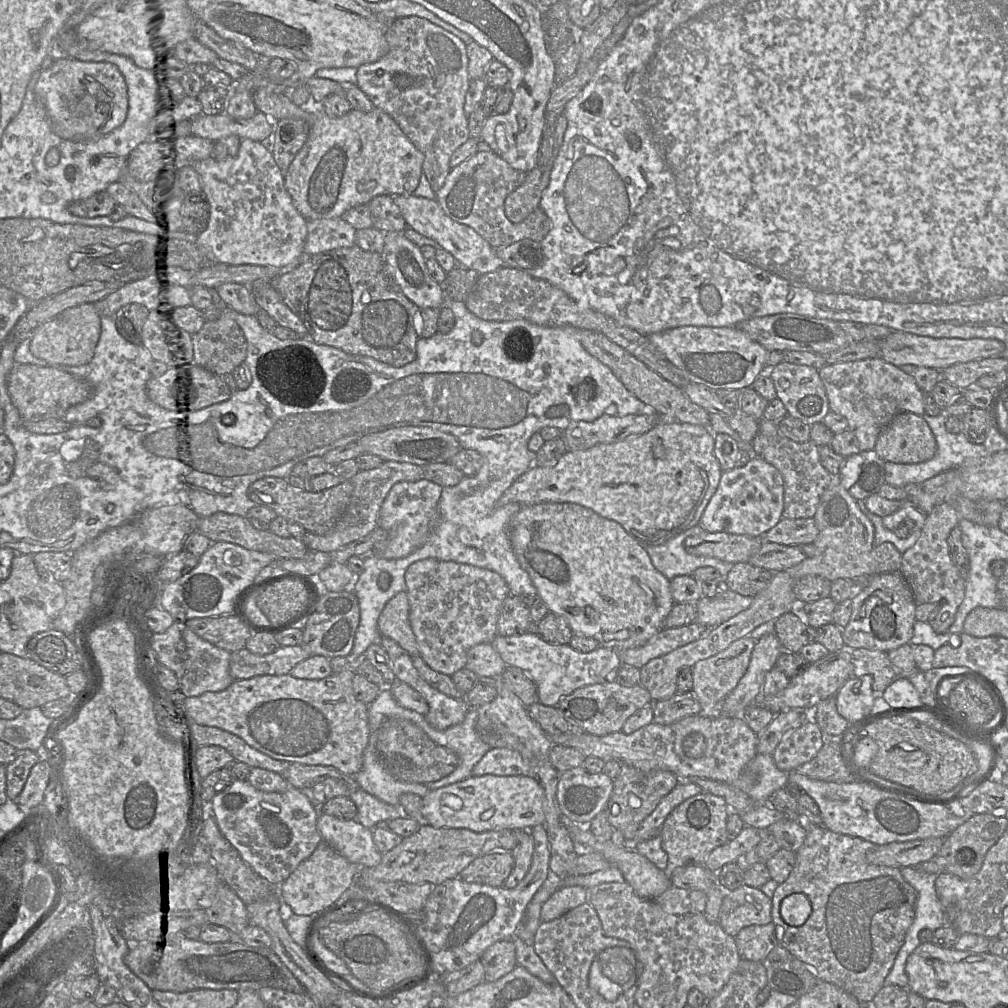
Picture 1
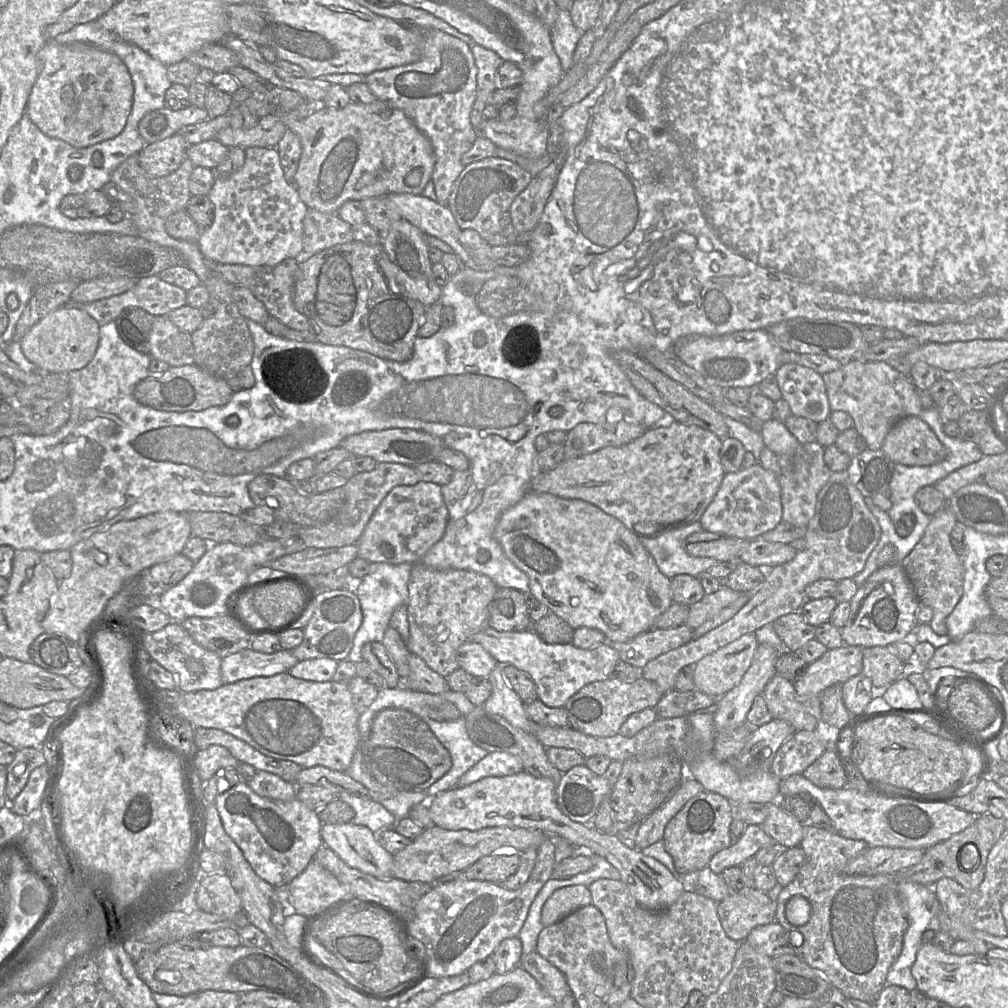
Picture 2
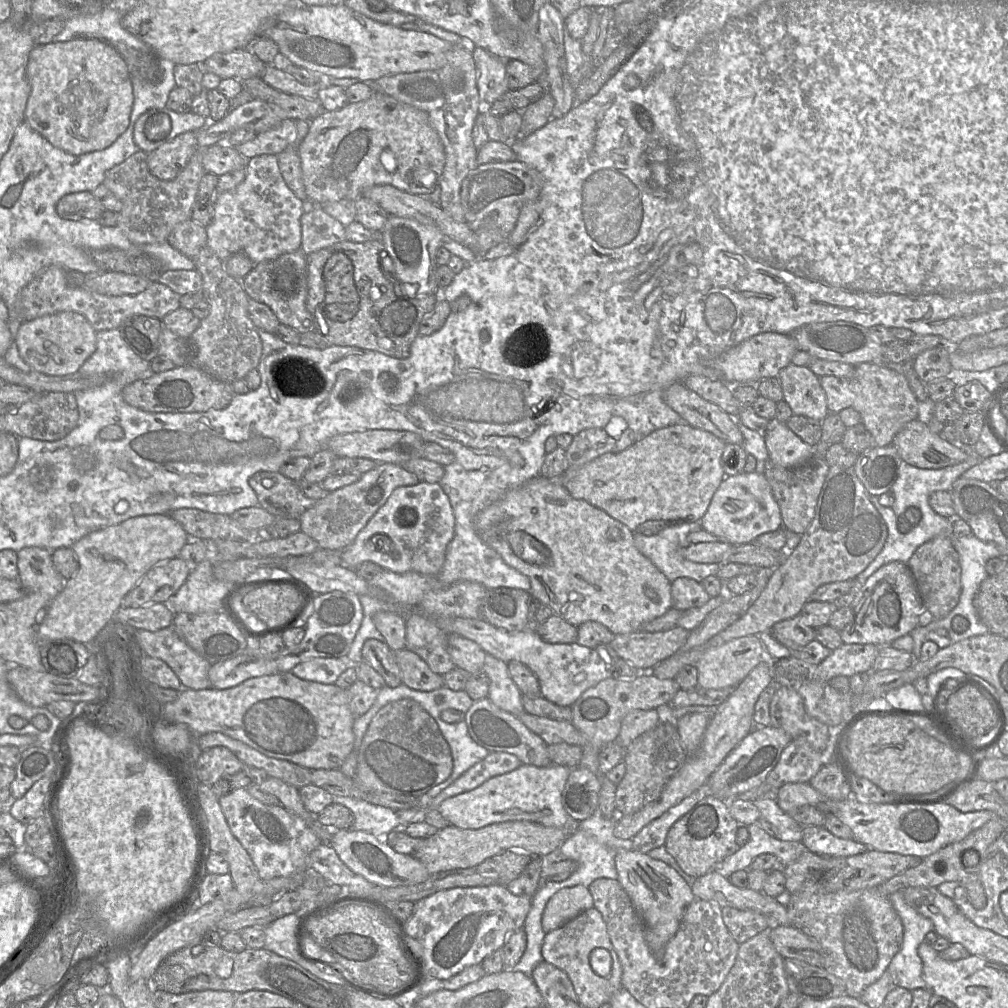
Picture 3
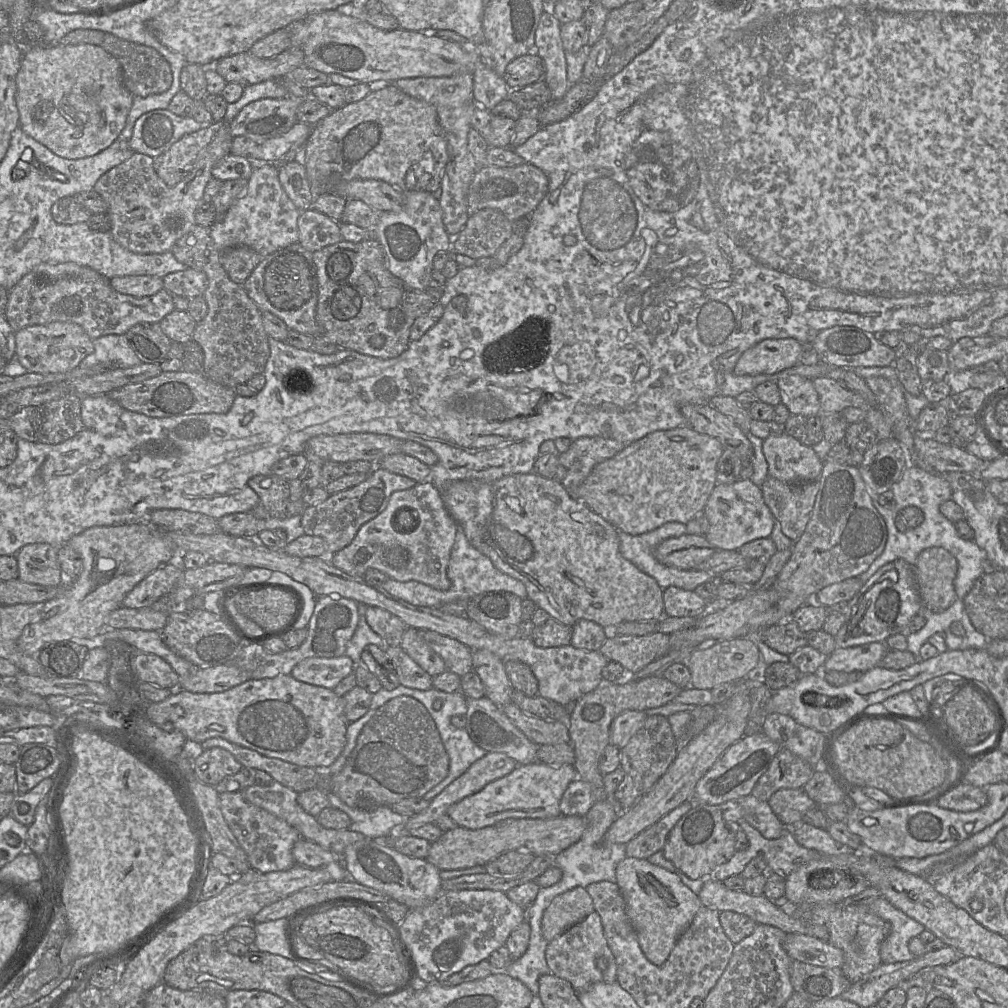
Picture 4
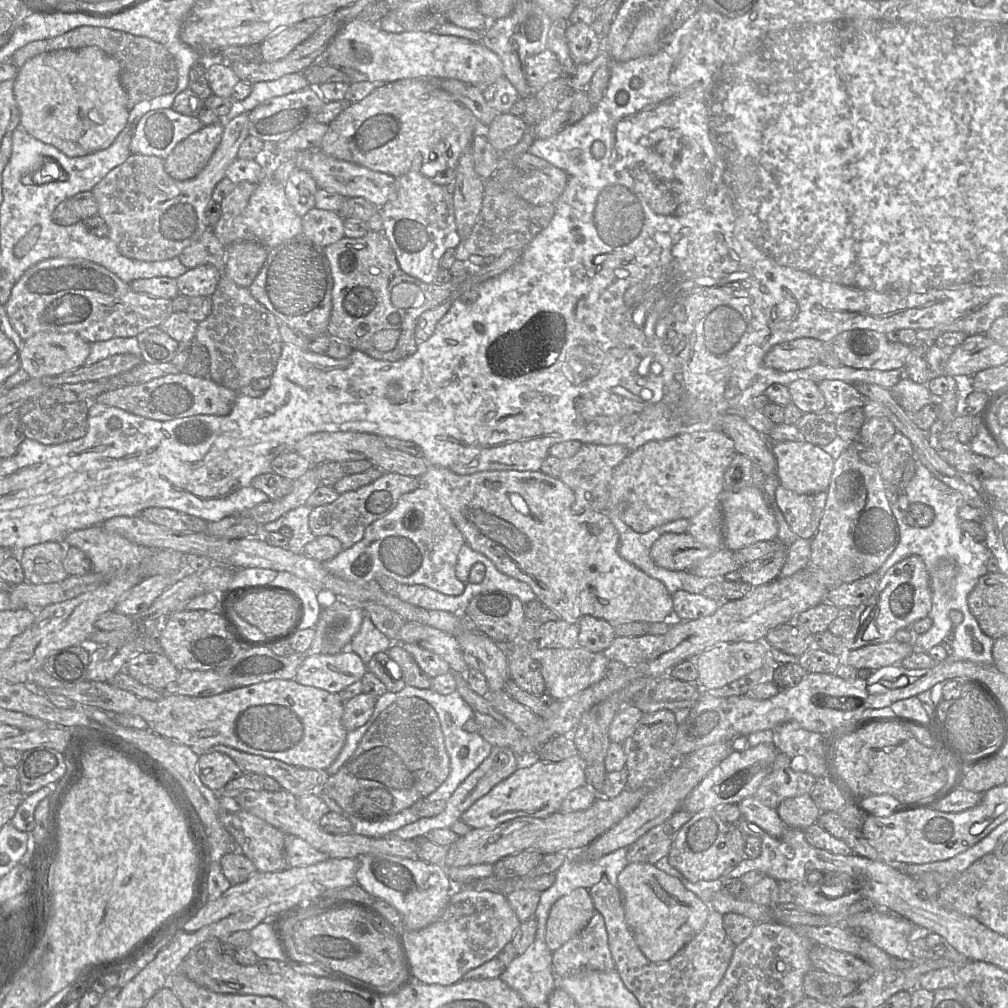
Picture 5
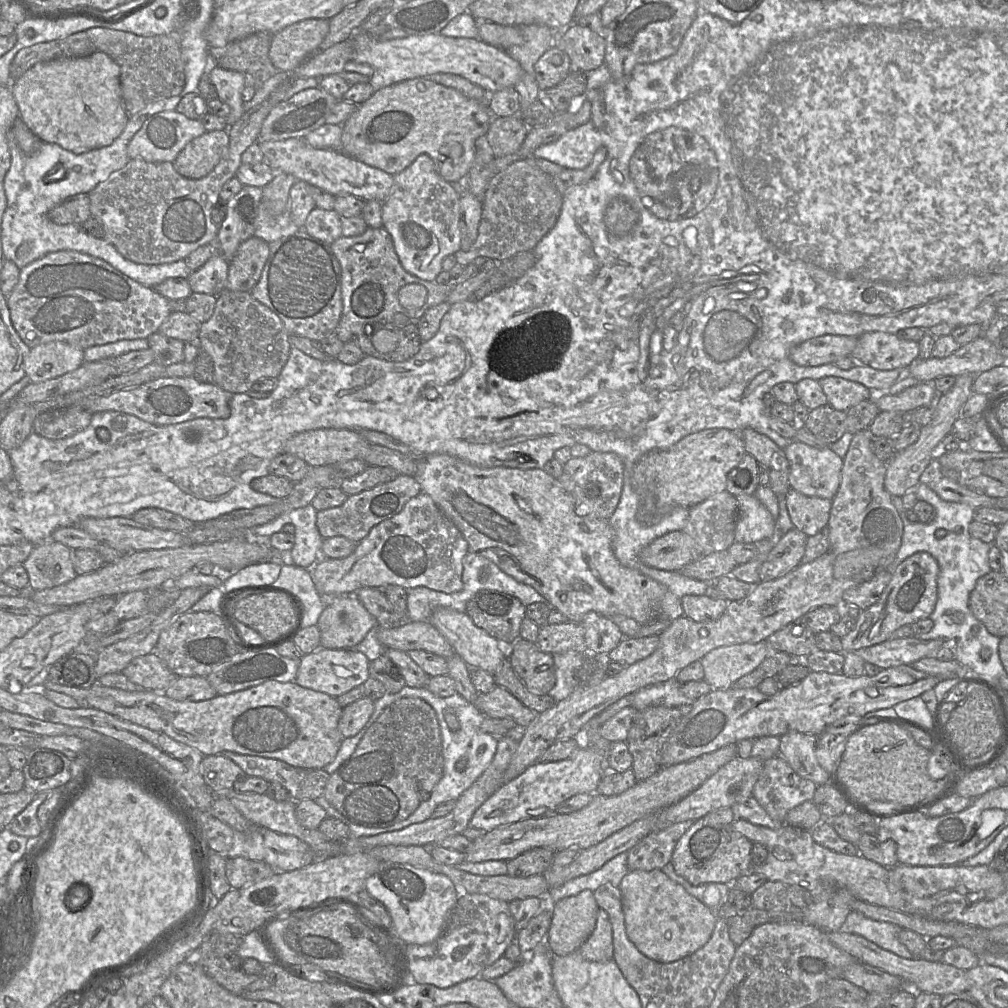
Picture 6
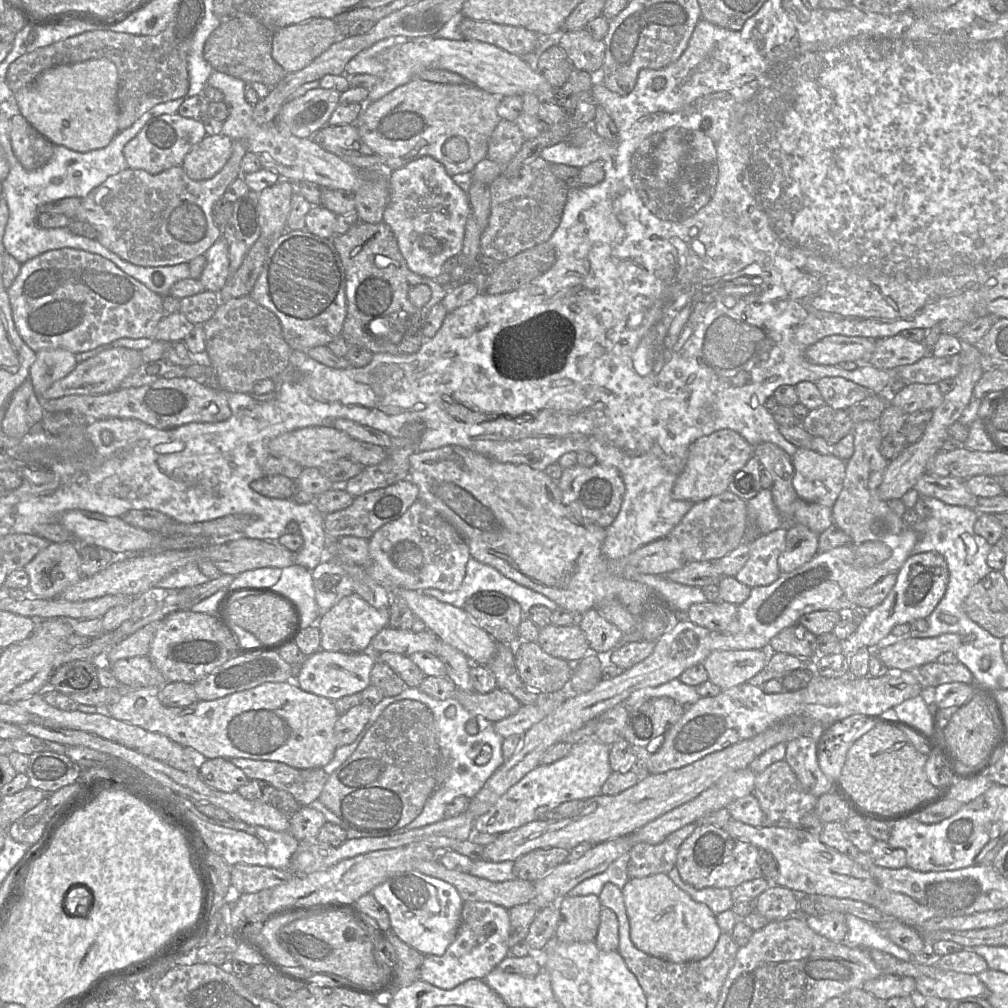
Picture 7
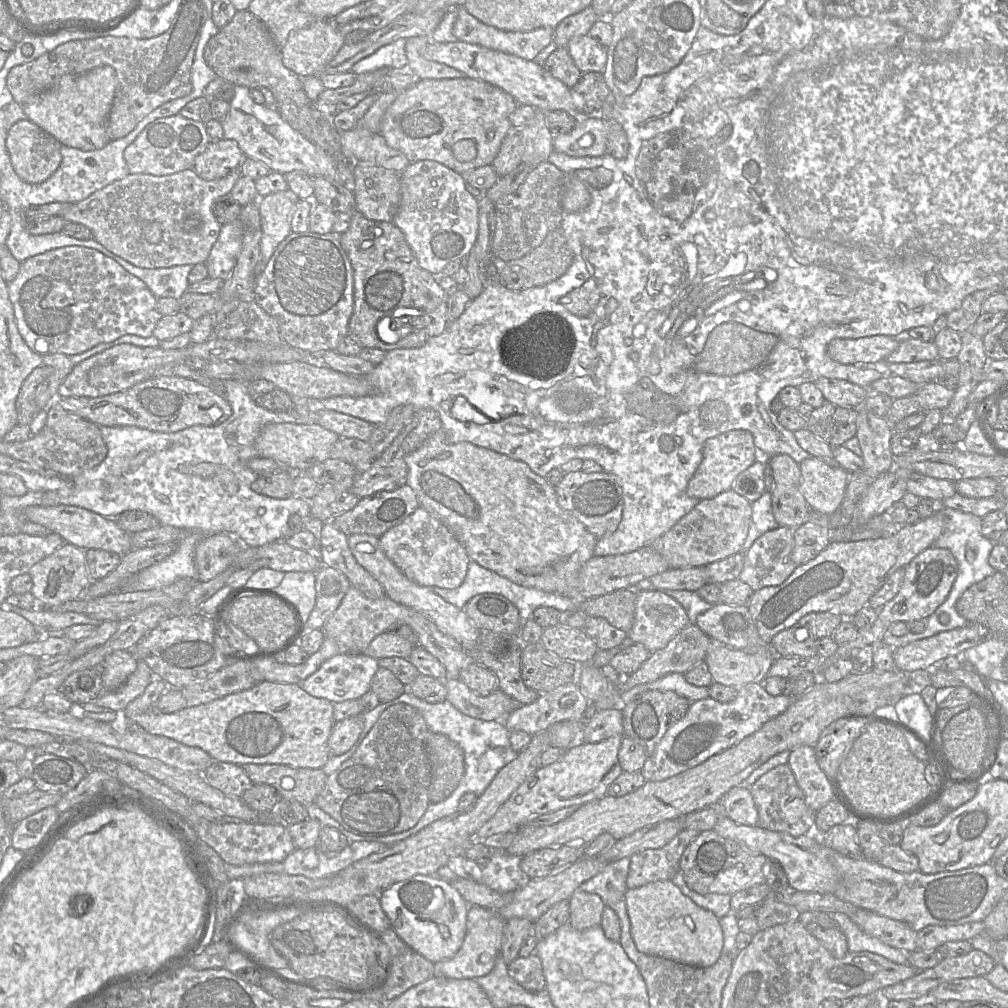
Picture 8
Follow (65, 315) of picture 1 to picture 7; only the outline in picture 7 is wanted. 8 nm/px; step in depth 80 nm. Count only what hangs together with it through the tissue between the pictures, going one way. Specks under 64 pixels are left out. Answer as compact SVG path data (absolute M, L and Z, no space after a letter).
M42 349L36 352L36 360L30 367L29 379L38 395L57 380L65 377L78 364L75 354L64 349Z

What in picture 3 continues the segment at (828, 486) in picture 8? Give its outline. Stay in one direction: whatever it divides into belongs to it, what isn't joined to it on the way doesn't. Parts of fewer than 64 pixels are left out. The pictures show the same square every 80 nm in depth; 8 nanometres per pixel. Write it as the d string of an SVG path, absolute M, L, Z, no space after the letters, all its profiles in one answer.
M776 423L765 434L769 458L784 468L795 468L810 463L815 457L815 447L802 441L785 423Z

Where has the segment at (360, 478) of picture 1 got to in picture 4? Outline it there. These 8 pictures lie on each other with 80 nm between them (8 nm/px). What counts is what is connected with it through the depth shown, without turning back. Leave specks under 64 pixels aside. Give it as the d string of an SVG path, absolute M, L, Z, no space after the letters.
M376 466L366 480L346 490L330 494L323 502L306 506L301 514L301 525L304 533L323 538L327 545L328 555L349 545L363 524L383 512L395 491L406 490L417 484L415 480L403 475L392 473Z

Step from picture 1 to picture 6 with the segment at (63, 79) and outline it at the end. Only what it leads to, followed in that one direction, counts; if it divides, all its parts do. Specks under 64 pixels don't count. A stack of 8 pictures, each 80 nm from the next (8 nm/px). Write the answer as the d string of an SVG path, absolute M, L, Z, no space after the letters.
M104 52L39 62L11 82L11 91L18 105L19 117L38 138L75 154L109 146L129 120L121 93L120 67Z

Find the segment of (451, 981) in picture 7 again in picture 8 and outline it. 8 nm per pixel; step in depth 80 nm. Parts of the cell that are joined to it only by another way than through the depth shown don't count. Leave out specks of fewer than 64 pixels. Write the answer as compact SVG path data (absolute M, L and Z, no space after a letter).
M470 905L467 912L466 935L457 953L450 959L434 963L434 976L452 979L473 979L489 974L500 955L506 921L498 910Z

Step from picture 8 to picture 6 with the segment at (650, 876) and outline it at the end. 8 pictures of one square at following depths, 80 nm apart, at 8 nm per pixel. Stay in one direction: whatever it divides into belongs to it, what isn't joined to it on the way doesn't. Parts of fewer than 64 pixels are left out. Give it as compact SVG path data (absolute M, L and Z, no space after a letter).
M687 820L654 830L627 851L629 871L662 869L671 862L675 846L695 820Z

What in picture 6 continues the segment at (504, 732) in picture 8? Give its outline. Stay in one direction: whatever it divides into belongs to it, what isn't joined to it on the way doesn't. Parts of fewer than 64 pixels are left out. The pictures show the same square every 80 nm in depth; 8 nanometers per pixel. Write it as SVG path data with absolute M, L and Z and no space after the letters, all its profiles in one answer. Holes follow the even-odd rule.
M405 685L399 692L394 694L386 693L383 697L374 702L374 710L365 726L355 736L343 739L334 760L323 769L325 769L325 771L331 775L345 760L347 760L353 754L366 731L377 720L385 707L403 697L421 698L434 709L440 726L442 754L444 757L444 773L441 780L434 787L429 798L423 801L419 805L418 810L412 814L411 817L409 817L411 819L410 824L407 825L409 826L432 818L435 808L442 802L447 800L457 800L459 796L466 789L468 789L490 765L497 750L499 738L496 738L488 733L483 733L480 730L480 725L486 716L458 693L443 698L433 694L427 687L414 688ZM447 708L451 708L454 711L459 721L459 729L452 731L447 726L444 719L444 711Z

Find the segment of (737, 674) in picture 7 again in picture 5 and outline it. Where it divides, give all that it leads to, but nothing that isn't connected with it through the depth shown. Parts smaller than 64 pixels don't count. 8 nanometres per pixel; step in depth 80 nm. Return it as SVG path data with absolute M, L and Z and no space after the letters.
M757 641L719 643L692 658L698 671L697 684L704 690L721 688L761 668L765 655L765 647Z

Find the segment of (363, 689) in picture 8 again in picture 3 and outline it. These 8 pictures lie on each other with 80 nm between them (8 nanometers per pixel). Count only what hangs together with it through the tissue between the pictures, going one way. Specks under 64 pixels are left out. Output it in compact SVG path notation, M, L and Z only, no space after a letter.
M311 658L297 664L291 672L308 681L323 684L335 684L337 678L347 669L346 658Z

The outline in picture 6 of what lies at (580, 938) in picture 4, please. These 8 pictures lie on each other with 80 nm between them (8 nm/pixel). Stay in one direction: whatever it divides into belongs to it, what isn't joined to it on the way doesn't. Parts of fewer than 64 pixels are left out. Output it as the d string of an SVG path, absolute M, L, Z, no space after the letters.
M598 910L595 928L577 952L592 962L613 960L612 926L605 910Z

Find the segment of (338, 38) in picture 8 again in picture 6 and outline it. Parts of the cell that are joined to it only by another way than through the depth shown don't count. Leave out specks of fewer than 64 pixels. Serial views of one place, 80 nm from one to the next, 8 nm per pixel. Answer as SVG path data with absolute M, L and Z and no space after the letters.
M306 19L272 36L269 58L279 72L293 71L319 51L329 32L328 19Z

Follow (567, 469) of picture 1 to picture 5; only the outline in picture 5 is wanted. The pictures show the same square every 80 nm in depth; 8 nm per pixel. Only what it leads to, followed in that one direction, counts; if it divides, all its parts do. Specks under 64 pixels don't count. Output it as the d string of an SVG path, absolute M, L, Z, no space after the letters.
M720 430L687 432L667 440L647 442L638 449L631 451L614 469L609 497L610 509L612 509L612 511L618 510L619 517L623 520L623 522L638 533L648 532L657 526L677 519L685 518L690 520L706 505L718 500L719 495L722 493L722 491L724 491L724 473L736 454L737 452L735 450L733 440Z

